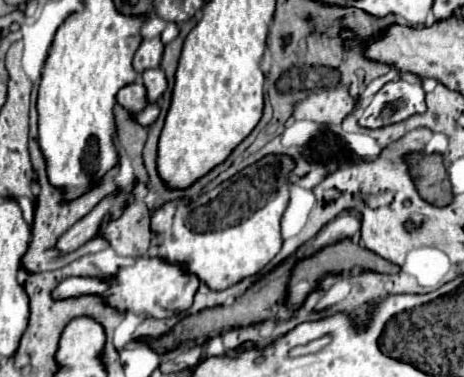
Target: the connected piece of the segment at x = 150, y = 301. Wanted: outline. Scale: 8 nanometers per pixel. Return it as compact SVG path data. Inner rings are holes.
M137 257L133 265L119 267L119 271L109 279L69 277L65 281L59 281L59 285L51 291L51 297L59 301L81 295L99 295L105 305L117 311L133 311L135 315L151 315L155 319L163 319L165 313L175 315L189 309L197 287L199 287L197 277L185 273L179 265L169 265L159 257Z

